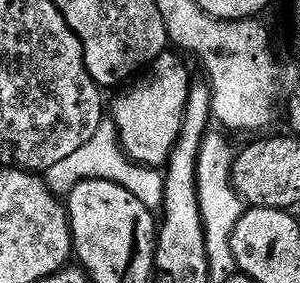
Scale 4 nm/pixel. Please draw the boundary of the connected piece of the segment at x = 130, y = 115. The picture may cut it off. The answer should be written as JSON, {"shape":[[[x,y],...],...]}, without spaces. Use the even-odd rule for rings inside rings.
{"shape":[[[175,51],[162,53],[156,61],[151,62],[149,73],[152,73],[152,77],[148,81],[140,85],[132,84],[128,93],[121,94],[112,105],[110,102],[109,117],[117,127],[119,141],[128,157],[138,165],[166,166],[181,135],[185,107],[193,84],[191,73],[182,59]]]}

